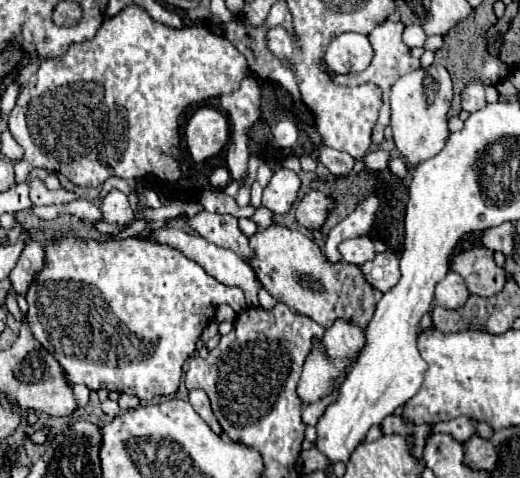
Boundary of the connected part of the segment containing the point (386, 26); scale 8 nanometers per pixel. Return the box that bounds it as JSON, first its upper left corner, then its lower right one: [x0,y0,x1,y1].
[332,20,420,92]

